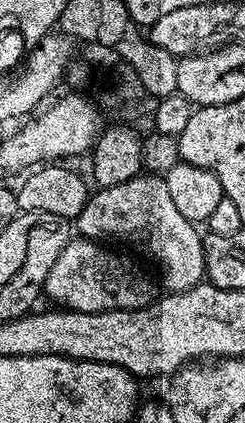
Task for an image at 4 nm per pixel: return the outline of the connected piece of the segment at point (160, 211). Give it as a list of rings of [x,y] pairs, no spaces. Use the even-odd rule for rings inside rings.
[[[152,173],[136,175],[131,181],[123,181],[123,185],[111,185],[94,190],[89,196],[83,213],[79,213],[75,220],[75,227],[80,234],[87,239],[98,241],[113,241],[118,239],[121,243],[130,243],[141,251],[146,251],[157,262],[157,267],[162,271],[160,282],[165,282],[164,290],[172,293],[186,291],[195,285],[199,285],[206,278],[205,274],[205,250],[201,244],[202,232],[179,213],[179,209],[171,202],[171,193],[167,190],[164,178]]]

